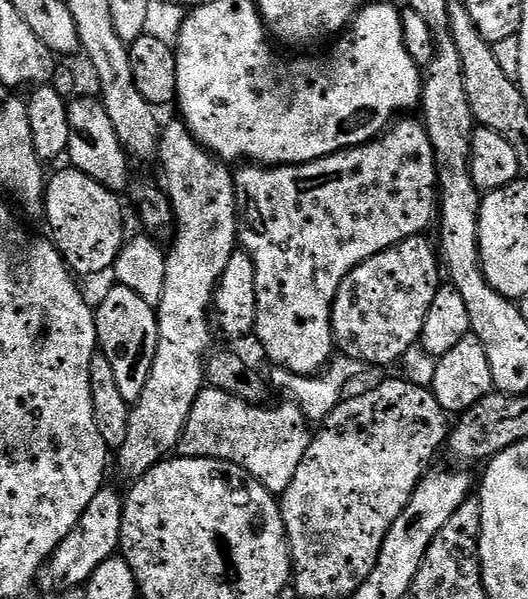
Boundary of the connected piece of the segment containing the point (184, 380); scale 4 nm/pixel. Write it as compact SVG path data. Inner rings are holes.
M180 119L160 130L155 161L161 164L165 176L163 192L173 209L177 234L165 255L163 295L155 307L155 363L151 363L143 395L132 402L129 410L127 443L115 453L115 469L117 465L129 483L168 458L181 441L191 407L206 384L205 362L211 352L209 344L215 338L210 309L217 280L227 267L227 259L239 249L237 200L230 166L201 146Z

